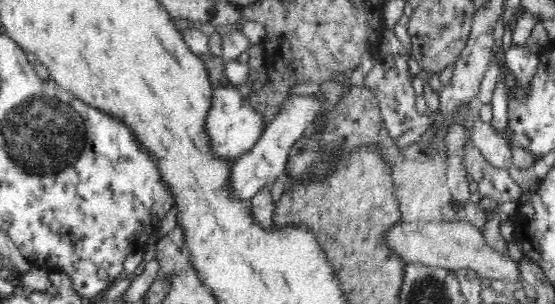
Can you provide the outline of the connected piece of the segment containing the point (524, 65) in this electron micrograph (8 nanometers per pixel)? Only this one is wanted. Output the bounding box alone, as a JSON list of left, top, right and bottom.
[505,43,539,97]

